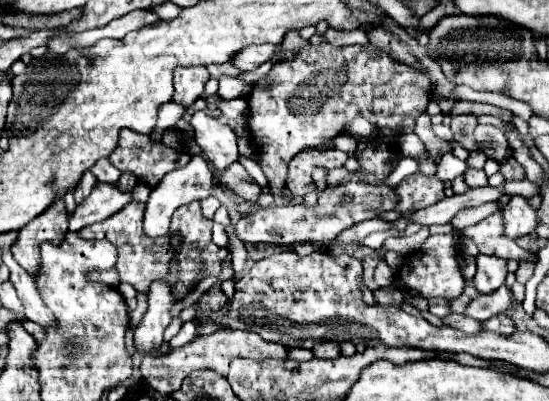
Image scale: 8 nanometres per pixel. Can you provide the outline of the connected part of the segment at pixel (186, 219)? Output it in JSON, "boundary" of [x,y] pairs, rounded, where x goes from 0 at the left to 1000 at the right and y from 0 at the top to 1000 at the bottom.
{"boundary":[[[357,499],[346,509],[335,509],[321,524],[321,534],[313,539],[310,584],[317,584],[317,574],[324,574],[332,584],[332,618],[328,618],[328,693],[332,693],[332,703],[324,703],[324,738],[335,743],[332,733],[339,733],[342,713],[357,703],[357,688],[368,673],[368,658],[375,658],[379,688],[397,688],[397,653],[408,648],[412,623],[386,603],[386,549],[364,529],[364,504],[357,504]]]}

